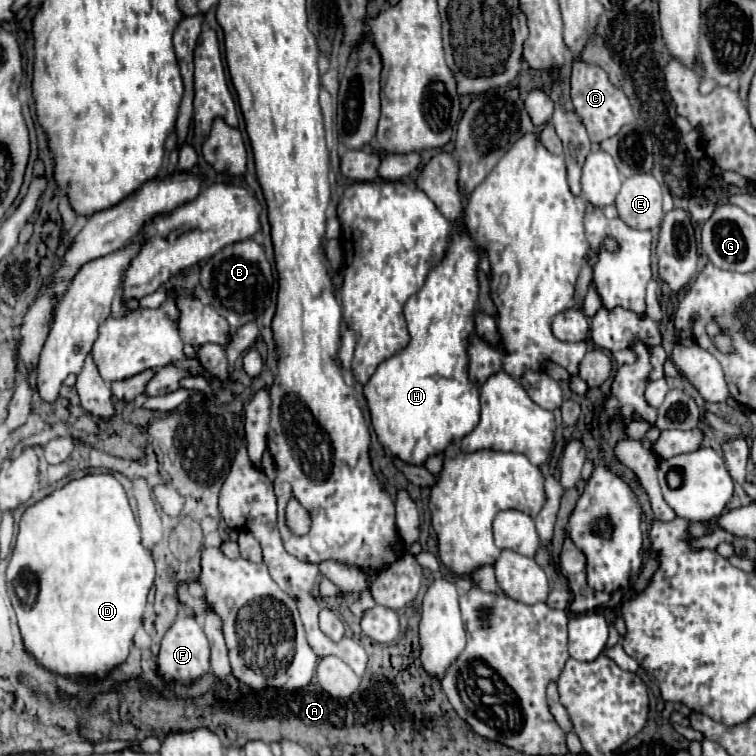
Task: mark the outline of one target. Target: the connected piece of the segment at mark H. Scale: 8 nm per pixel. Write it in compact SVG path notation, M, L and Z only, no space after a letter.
M454 235L450 249L440 265L436 265L424 287L412 295L404 307L410 343L404 351L392 355L370 377L364 385L364 397L370 409L370 421L378 443L388 451L392 457L404 463L424 465L428 455L442 453L448 445L468 435L480 421L480 401L478 401L478 387L468 379L468 335L474 333L474 313L478 309L478 253L476 253L474 239L466 235Z

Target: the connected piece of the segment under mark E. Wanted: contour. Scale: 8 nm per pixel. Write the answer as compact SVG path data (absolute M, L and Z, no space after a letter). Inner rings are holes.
M650 173L628 177L614 205L618 217L632 229L656 229L664 217L662 189Z

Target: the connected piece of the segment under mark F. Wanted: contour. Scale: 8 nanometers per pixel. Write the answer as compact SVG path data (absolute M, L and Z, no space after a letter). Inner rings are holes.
M178 615L178 619L174 621L174 625L166 631L162 645L160 645L160 653L156 657L156 667L158 667L158 675L166 681L166 683L182 683L182 685L192 685L196 679L200 679L202 675L208 673L210 669L210 645L208 639L202 631L202 627L198 625L198 621L190 615Z

